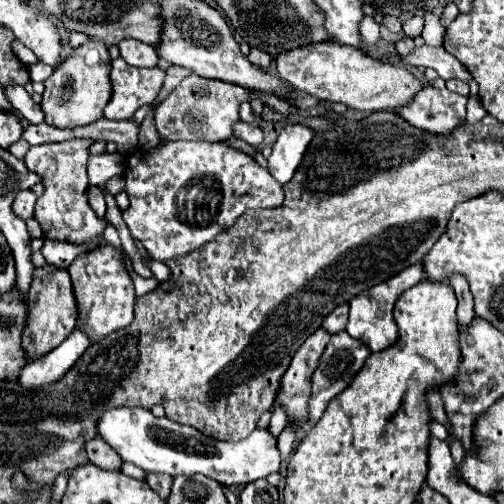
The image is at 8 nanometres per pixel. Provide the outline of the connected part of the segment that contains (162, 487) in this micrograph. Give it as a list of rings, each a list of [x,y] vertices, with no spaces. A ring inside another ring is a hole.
[[[146,480],[148,486],[162,498],[166,500],[168,494],[170,494],[170,486],[172,486],[172,480]]]

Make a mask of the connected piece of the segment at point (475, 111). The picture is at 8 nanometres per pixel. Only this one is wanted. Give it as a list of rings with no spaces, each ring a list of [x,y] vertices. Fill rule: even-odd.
[[[468,97],[466,121],[470,124],[481,121],[487,112],[478,98]]]

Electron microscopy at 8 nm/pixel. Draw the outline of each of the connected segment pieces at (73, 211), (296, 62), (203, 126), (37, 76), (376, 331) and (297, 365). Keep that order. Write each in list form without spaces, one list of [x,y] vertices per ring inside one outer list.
[[[74,140],[74,142],[56,142],[56,144],[42,144],[32,146],[24,158],[24,164],[32,172],[40,172],[44,178],[46,192],[36,202],[34,218],[42,224],[46,238],[66,240],[72,244],[84,244],[104,234],[106,226],[110,224],[106,218],[98,218],[96,212],[88,206],[86,190],[88,190],[88,146],[92,140]]]
[[[332,40],[282,52],[276,56],[276,66],[280,78],[294,90],[312,94],[320,100],[342,102],[348,108],[362,110],[362,112],[376,112],[376,110],[404,106],[422,88],[420,80],[416,80],[414,74],[408,72],[406,68],[378,62],[356,48],[346,48],[344,44]]]
[[[190,74],[156,108],[158,134],[168,140],[224,142],[234,136],[234,124],[240,122],[240,104],[246,100],[250,100],[250,88]]]
[[[38,62],[34,66],[28,66],[28,70],[30,70],[30,80],[32,82],[44,82],[52,74],[52,66],[46,66],[42,62]]]
[[[418,262],[410,268],[404,268],[402,272],[398,272],[396,276],[392,276],[388,282],[376,284],[374,288],[370,288],[372,292],[362,292],[358,296],[354,296],[350,300],[350,318],[348,318],[348,334],[354,338],[362,338],[362,342],[372,350],[372,352],[382,352],[390,346],[394,346],[398,342],[398,326],[394,322],[394,304],[398,300],[398,296],[412,288],[414,284],[418,284],[424,278],[424,266]]]
[[[318,328],[308,340],[298,348],[290,362],[290,370],[282,378],[282,392],[276,404],[282,404],[288,416],[298,416],[298,420],[306,420],[306,400],[310,396],[310,376],[318,366],[318,360],[330,340],[330,332]]]

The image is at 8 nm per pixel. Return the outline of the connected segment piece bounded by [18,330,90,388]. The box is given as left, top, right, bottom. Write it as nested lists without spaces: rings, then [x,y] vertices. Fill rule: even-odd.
[[[74,330],[52,352],[26,364],[20,370],[18,384],[24,388],[46,388],[46,386],[62,380],[88,346],[90,346],[90,340],[86,340],[86,334]]]

